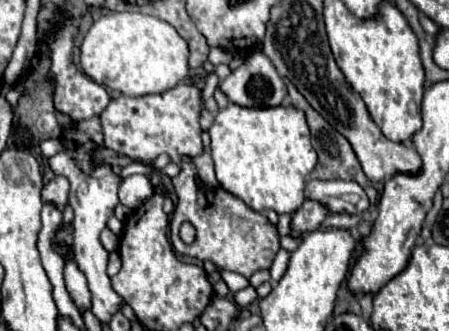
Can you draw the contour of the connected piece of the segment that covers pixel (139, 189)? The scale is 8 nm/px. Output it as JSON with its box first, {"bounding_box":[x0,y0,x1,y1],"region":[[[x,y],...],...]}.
{"bounding_box":[119,175,153,211],"region":[[[131,175],[119,185],[119,201],[131,211],[135,207],[141,207],[151,195],[153,195],[153,187],[145,175]]]}

